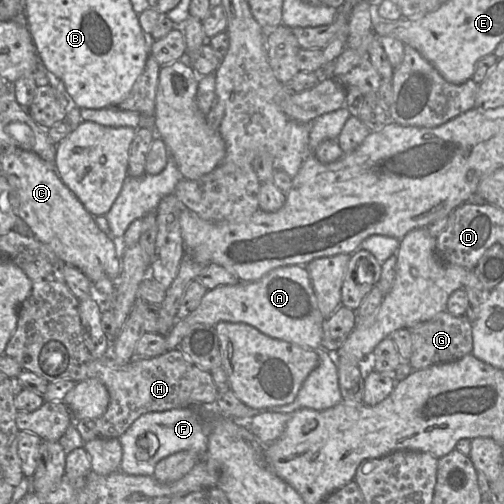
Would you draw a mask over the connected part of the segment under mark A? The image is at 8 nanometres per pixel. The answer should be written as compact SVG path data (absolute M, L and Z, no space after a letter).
M289 265L275 268L257 281L221 285L208 290L198 307L184 319L177 320L164 337L168 351L178 348L195 325L214 326L221 321L242 322L272 338L316 350L321 347L325 320L319 310L306 265Z

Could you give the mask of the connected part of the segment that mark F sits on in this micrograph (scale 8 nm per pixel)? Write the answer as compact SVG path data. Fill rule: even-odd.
M194 407L174 408L163 412L148 412L139 416L118 438L122 447L120 471L128 475L153 476L156 464L163 458L182 450L190 450L199 457L205 456L207 435L205 417L201 417ZM146 433L153 433L158 440L158 448L149 458L140 461L136 458L139 450L147 451L143 444Z

